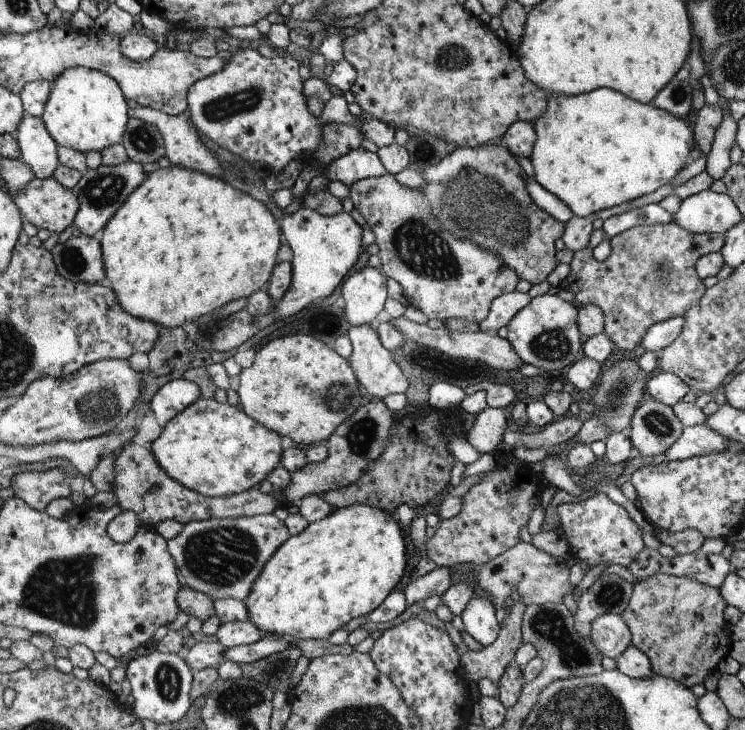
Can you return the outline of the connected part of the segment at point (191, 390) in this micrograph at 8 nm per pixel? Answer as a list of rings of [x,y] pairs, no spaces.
[[[182,378],[169,381],[159,388],[149,403],[159,425],[163,428],[200,397],[201,388],[198,384]]]

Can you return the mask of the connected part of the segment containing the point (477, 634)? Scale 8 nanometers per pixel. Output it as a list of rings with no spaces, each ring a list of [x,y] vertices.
[[[474,595],[461,612],[465,630],[482,646],[492,644],[500,630],[497,609],[488,598]]]

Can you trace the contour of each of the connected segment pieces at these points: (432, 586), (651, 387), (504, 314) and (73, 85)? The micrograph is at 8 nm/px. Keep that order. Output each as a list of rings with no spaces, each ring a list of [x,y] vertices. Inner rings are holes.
[[[439,567],[424,576],[412,579],[406,588],[403,589],[407,608],[414,602],[426,600],[430,596],[444,594],[445,590],[452,585],[450,575],[454,573],[456,568]]]
[[[657,370],[646,385],[647,396],[668,406],[673,406],[688,394],[688,384],[675,374]]]
[[[514,289],[512,292],[501,294],[490,303],[488,316],[479,323],[484,332],[496,334],[502,326],[514,318],[514,315],[530,304],[531,298],[528,293],[521,293]]]
[[[74,67],[66,69],[60,77],[53,80],[52,84],[53,88],[50,89],[49,100],[41,118],[58,145],[86,153],[88,150],[101,152],[122,142],[122,134],[128,122],[128,106],[126,106],[126,98],[121,85],[115,79],[102,71],[88,67]]]

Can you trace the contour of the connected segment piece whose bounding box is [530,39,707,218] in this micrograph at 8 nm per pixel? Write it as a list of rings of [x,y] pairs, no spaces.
[[[694,39],[693,46],[694,48],[688,55],[687,60],[691,66],[688,80],[690,81],[692,88],[694,88],[694,92],[692,93],[695,95],[692,96],[691,112],[686,117],[676,116],[675,114],[658,108],[651,103],[641,103],[635,101],[634,99],[624,96],[624,94],[618,94],[616,90],[610,90],[610,88],[598,88],[598,90],[594,90],[594,92],[588,92],[588,94],[578,94],[578,96],[566,96],[561,94],[548,96],[548,108],[541,117],[538,117],[536,121],[533,122],[533,127],[535,128],[537,139],[530,160],[536,173],[535,180],[540,183],[540,186],[543,186],[546,190],[548,190],[548,192],[555,194],[560,200],[564,202],[564,204],[566,204],[566,206],[568,206],[568,208],[570,208],[570,210],[572,210],[574,215],[591,218],[592,214],[594,212],[598,212],[598,210],[606,210],[606,208],[612,208],[612,206],[616,206],[617,204],[633,201],[634,199],[640,198],[641,196],[657,191],[665,184],[671,183],[674,177],[682,169],[684,169],[690,161],[690,152],[695,146],[695,136],[693,128],[689,122],[694,120],[694,114],[696,114],[696,112],[698,112],[698,110],[700,110],[700,108],[705,105],[704,89],[699,81],[699,78],[706,74],[707,70],[705,69],[702,56],[699,53],[701,49],[699,48],[699,41],[697,39]]]

